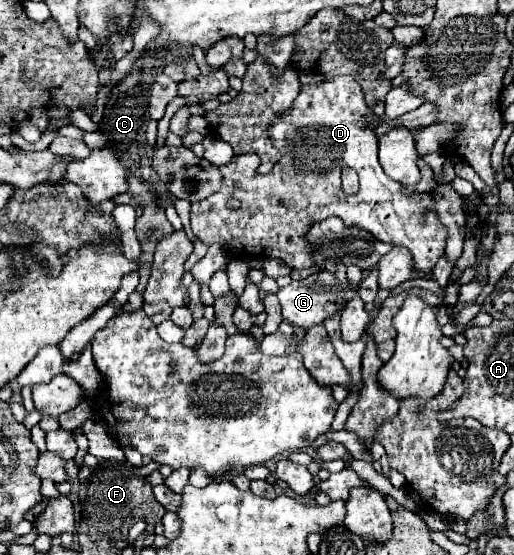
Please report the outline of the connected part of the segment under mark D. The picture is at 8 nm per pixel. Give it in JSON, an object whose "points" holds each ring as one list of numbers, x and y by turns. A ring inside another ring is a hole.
{"points":[[338,75,332,81,322,81,316,85,312,83,302,85,300,95,294,99,292,107,276,115,268,127,268,131,272,131,272,137,276,137,276,147,282,151,282,159,274,165,274,169,268,175,258,173,256,155,236,155,228,165,220,167,220,173,224,175,222,189,206,197,204,201,198,201,196,205,192,205,190,225,194,235,206,245,220,243,224,249,230,249,230,253,236,257,254,253,262,257,282,259,290,269,304,269,312,265,312,259,310,259,312,249,308,249,308,243,304,241,304,233,308,231,312,221,320,221,336,215,346,225,364,229,382,243,388,243,394,247,406,247,412,253,414,269,424,275,430,275,432,267,444,255,448,231,436,213,436,201,432,193,406,195,402,191,402,185,392,181,384,173,382,165,378,163,378,139,370,129,370,125,364,121,364,115,368,113,370,109,364,101,360,85,350,75],[342,165,356,169,360,175,360,189,356,195,346,195,342,191,342,181,340,181],[240,191,244,193,244,199,240,201,240,207,232,209,228,201,238,199,236,193]]}

